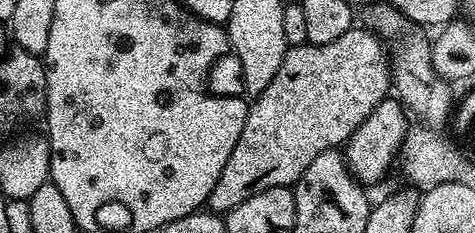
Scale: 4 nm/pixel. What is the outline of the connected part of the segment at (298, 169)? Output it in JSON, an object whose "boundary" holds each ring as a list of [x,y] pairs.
{"boundary":[[[353,27],[346,35],[338,35],[334,43],[291,46],[282,59],[282,67],[278,67],[278,75],[270,79],[270,87],[255,94],[249,104],[242,135],[238,135],[238,143],[234,143],[234,151],[230,151],[230,159],[226,159],[222,175],[218,175],[218,183],[214,183],[214,191],[210,191],[207,208],[213,213],[227,215],[238,203],[246,203],[250,195],[258,195],[270,187],[295,186],[318,155],[331,149],[339,150],[348,142],[357,127],[386,100],[391,89],[389,50],[369,29]]]}

